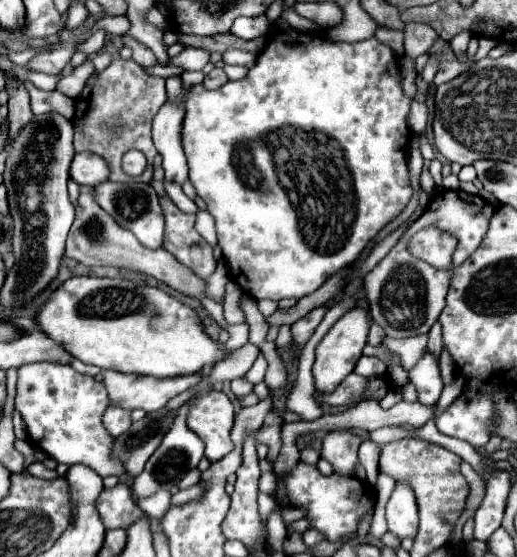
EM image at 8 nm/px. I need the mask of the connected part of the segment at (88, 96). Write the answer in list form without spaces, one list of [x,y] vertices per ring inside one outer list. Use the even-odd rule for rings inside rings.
[[[115,58],[103,72],[95,72],[83,92],[75,98],[75,114],[71,118],[75,136],[73,146],[75,152],[93,152],[105,158],[109,164],[109,180],[113,182],[151,182],[153,176],[153,158],[157,154],[151,142],[151,120],[157,110],[165,104],[165,80],[159,76],[147,74],[137,62]],[[119,120],[123,122],[123,134],[107,136],[107,124]],[[121,150],[139,150],[147,158],[147,168],[139,176],[129,176],[121,168]]]

